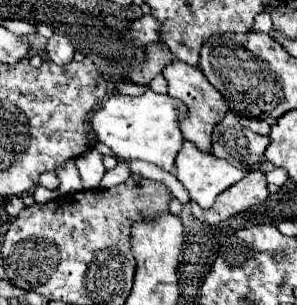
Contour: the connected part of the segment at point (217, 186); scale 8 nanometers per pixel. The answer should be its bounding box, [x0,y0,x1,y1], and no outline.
[175,141,247,209]

